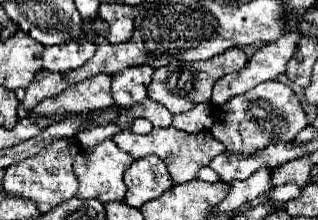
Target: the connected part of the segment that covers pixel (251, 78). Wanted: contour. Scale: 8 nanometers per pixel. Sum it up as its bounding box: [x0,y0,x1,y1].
[211,26,299,106]

